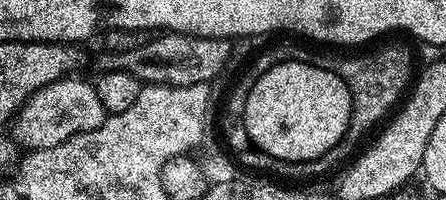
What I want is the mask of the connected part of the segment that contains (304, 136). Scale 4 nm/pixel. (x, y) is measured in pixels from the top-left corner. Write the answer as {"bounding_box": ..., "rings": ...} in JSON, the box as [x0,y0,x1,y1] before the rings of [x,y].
{"bounding_box":[242,60,352,161],"rings":[[[312,60],[279,62],[251,87],[242,113],[249,144],[276,160],[313,161],[331,151],[343,139],[352,115],[347,83]]]}

